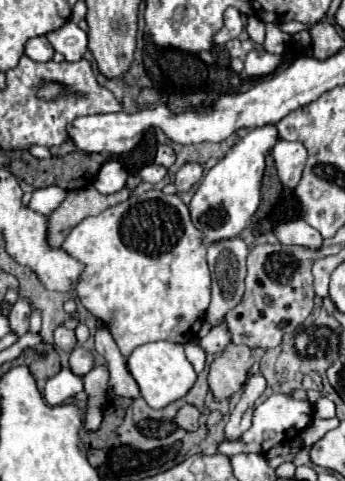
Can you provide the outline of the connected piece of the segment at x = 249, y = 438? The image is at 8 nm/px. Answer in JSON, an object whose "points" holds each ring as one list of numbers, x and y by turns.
{"points":[[274,393,270,395,262,405,258,405,254,409,254,421,252,427,246,431,246,435,242,435,242,439,238,439,238,443,226,443,222,441,220,445,220,453,224,455,236,455,238,451,250,451,250,453,268,453,274,445,278,443,290,443,292,439,296,439,312,421,312,405,308,399,294,399,292,395,284,395,284,393]]}

